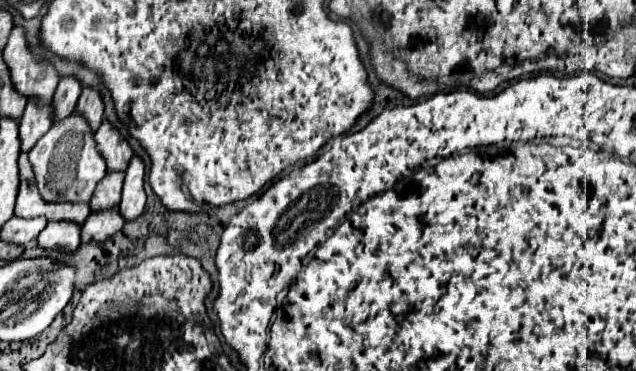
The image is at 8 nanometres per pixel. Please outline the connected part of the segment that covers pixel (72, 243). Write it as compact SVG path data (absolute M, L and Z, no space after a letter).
M48 222L36 242L42 250L64 250L72 254L80 246L80 226L72 226L72 222Z

